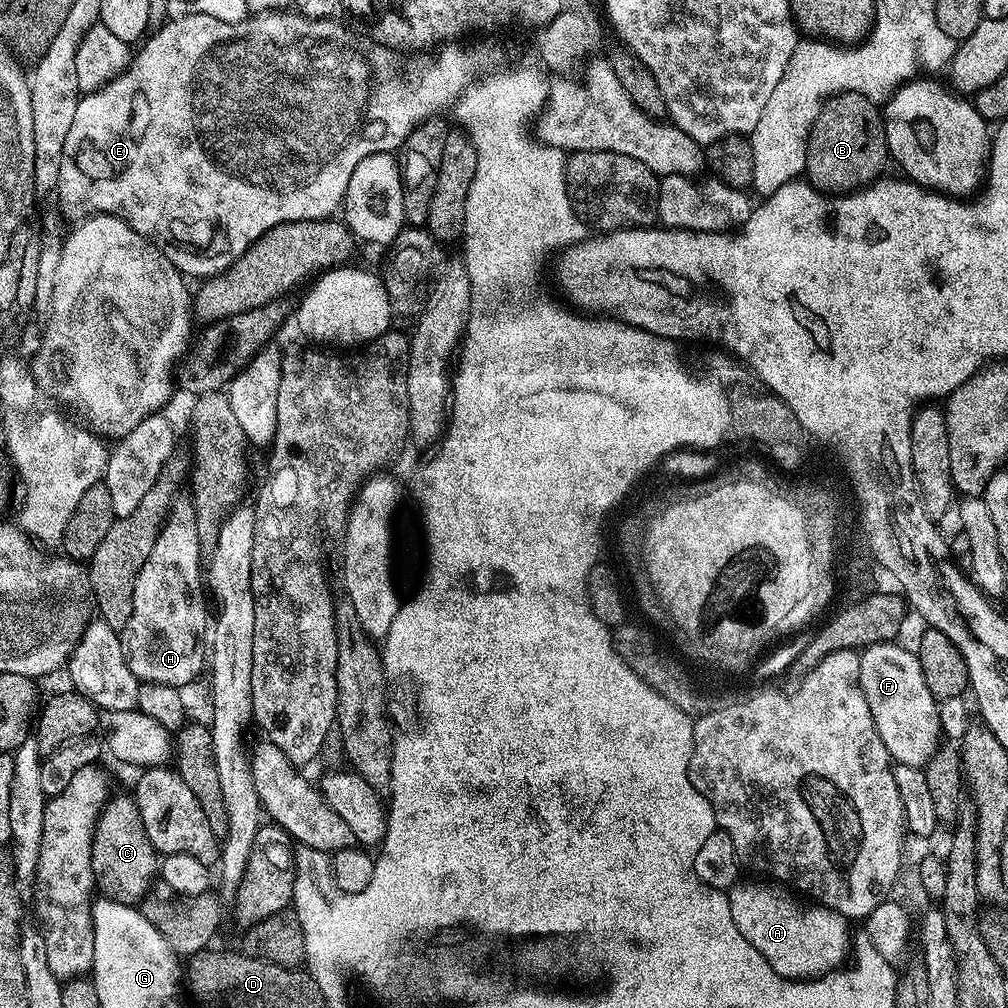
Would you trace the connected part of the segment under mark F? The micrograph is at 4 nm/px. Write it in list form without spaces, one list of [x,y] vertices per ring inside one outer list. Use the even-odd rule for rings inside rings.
[[[895,642],[864,648],[860,652],[860,690],[893,761],[915,768],[927,764],[941,743],[942,733],[940,708],[930,690],[926,690],[919,655],[904,650]]]

